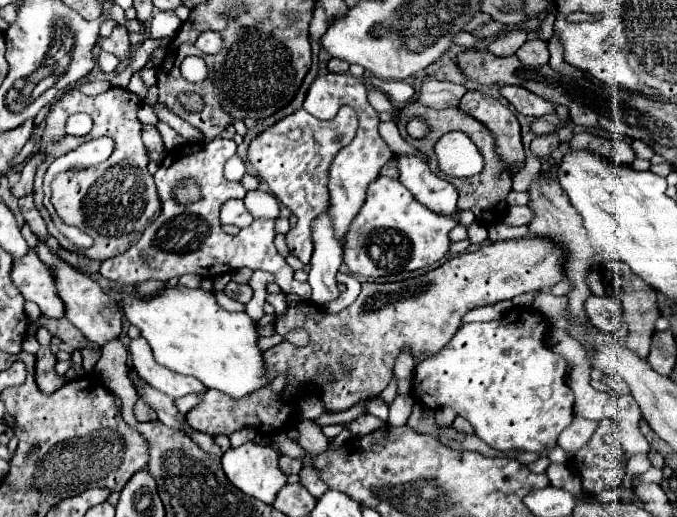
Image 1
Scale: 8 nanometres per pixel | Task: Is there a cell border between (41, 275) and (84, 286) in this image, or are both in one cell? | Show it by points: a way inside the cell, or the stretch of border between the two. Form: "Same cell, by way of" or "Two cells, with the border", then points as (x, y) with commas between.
Two cells, with the border (33, 250), (54, 272), (57, 292), (65, 305), (65, 316)

